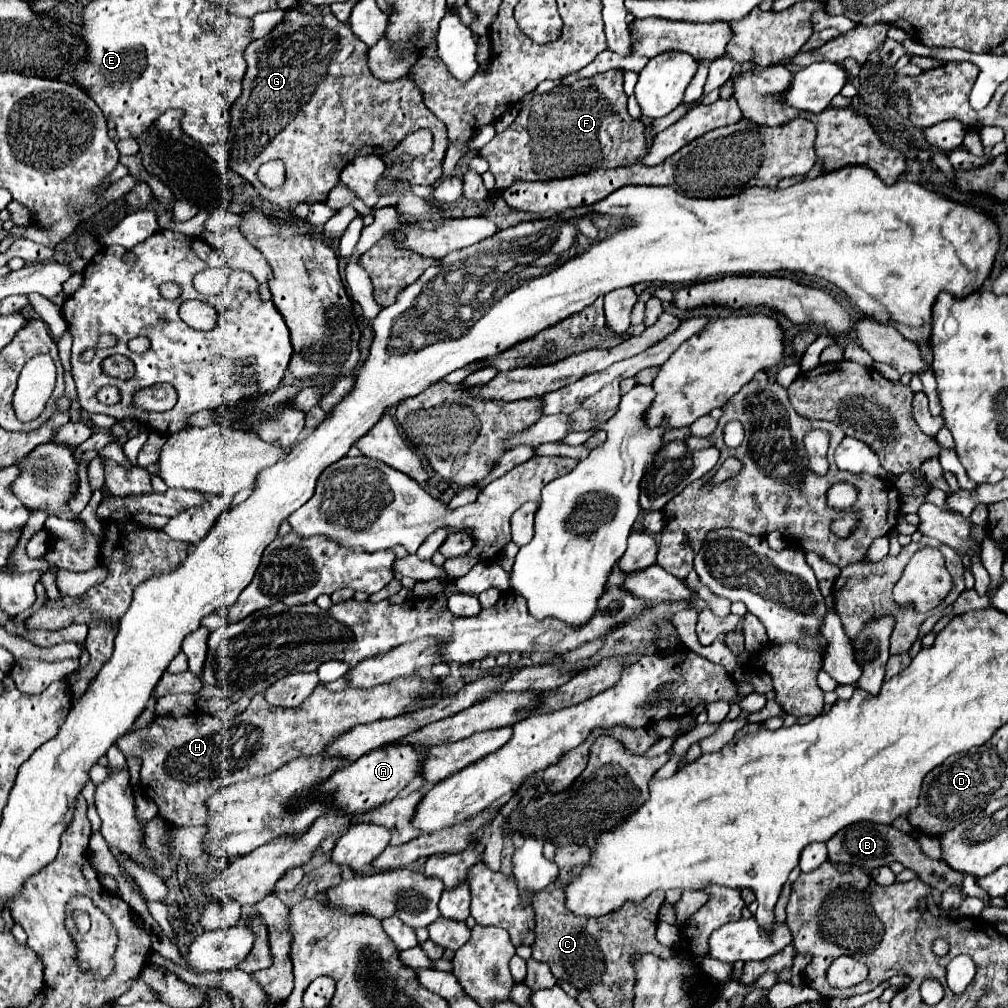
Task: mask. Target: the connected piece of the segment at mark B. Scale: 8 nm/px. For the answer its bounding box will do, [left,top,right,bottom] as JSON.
[826,822,962,892]

